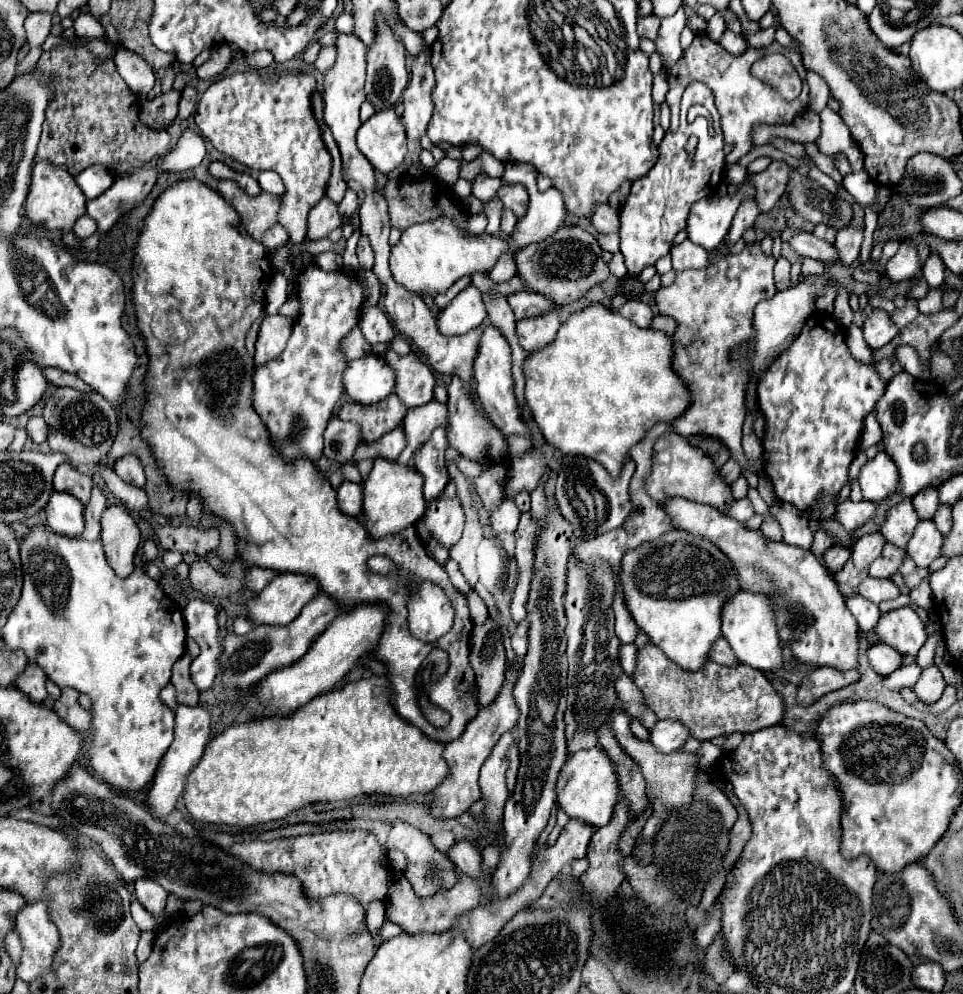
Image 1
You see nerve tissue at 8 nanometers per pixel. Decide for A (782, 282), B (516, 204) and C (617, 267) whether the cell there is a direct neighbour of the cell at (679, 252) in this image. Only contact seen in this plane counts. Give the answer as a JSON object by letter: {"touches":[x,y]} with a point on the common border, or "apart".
{"A":"apart","B":"apart","C":"apart"}

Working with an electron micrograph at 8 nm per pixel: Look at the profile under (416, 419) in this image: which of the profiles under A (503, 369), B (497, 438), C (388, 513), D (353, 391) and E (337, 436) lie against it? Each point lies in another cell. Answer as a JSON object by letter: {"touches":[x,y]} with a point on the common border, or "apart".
{"A":"apart","B":{"touches":[446,415]},"C":{"touches":[402,463]},"D":"apart","E":"apart"}

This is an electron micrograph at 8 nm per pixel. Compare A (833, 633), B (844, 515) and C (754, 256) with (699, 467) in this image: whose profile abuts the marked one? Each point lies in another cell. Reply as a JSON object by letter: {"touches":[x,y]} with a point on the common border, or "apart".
{"A":{"touches":[694,501]},"B":"apart","C":{"touches":[678,434]}}

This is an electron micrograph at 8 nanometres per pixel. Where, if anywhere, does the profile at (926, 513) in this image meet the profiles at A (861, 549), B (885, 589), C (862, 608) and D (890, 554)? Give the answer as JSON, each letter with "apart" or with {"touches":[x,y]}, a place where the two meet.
{"A":"apart","B":"apart","C":"apart","D":"apart"}

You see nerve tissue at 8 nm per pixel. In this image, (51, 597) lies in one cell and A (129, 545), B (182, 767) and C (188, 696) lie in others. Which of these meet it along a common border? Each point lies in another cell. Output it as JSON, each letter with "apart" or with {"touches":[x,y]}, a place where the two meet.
{"A":{"touches":[111,566]},"B":{"touches":[166,751]},"C":{"touches":[173,666]}}

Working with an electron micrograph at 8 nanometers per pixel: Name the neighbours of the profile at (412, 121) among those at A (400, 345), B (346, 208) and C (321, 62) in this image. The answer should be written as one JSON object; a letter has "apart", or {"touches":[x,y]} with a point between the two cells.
{"A":"apart","B":"apart","C":"apart"}

